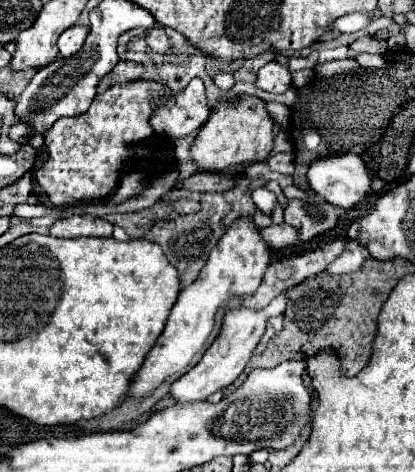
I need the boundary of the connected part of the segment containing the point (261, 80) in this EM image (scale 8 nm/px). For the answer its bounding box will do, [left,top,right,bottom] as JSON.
[256,61,292,93]

